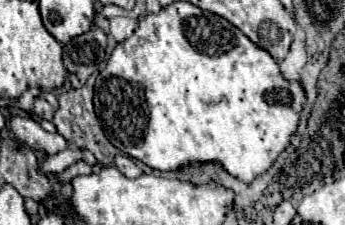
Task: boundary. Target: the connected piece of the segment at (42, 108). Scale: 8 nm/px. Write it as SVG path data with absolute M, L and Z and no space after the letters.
M36 99L34 101L34 113L38 115L38 117L42 117L42 119L48 119L48 121L52 121L52 115L54 115L54 109L46 103L46 101L42 101L42 99Z

